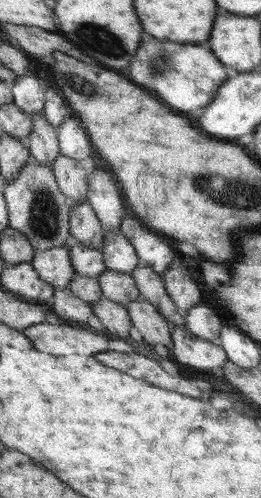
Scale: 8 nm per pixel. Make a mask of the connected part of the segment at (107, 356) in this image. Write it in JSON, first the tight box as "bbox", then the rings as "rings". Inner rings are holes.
{"bbox":[94,350,203,399],"rings":[[[104,350],[101,354],[94,354],[94,357],[118,371],[126,371],[128,375],[144,379],[146,383],[153,384],[154,387],[164,387],[166,391],[181,392],[182,395],[188,395],[191,398],[198,399],[202,397],[203,391],[200,391],[196,385],[186,380],[180,373],[170,375],[166,373],[158,361],[152,361],[152,357],[144,357],[138,352],[118,352],[114,350]]]}

